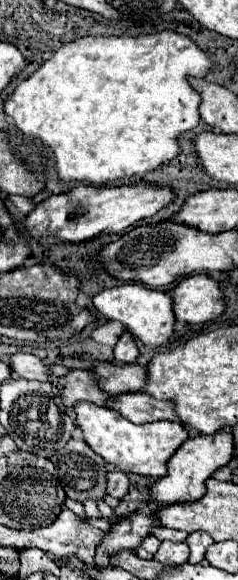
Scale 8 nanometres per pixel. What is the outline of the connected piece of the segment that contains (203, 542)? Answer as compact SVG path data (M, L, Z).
M198 531L198 533L188 535L186 543L188 543L188 547L190 547L190 557L188 557L188 563L200 563L200 561L204 559L206 549L208 549L214 541L212 541L212 537L210 537L208 533L200 533L200 531Z

